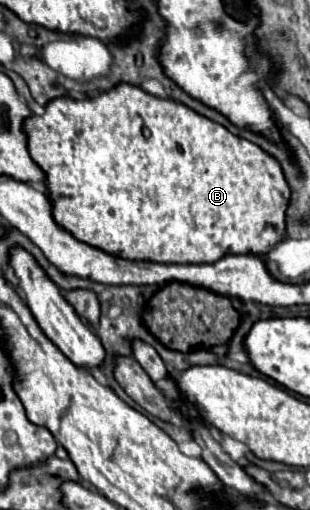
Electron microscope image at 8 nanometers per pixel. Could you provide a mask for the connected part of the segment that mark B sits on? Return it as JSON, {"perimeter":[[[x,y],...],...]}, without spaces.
{"perimeter":[[[118,83],[110,91],[104,91],[88,99],[72,99],[72,97],[50,99],[50,103],[46,103],[44,115],[42,117],[30,115],[28,119],[24,119],[22,129],[28,139],[28,151],[32,161],[44,173],[44,185],[48,191],[48,199],[52,203],[54,221],[62,229],[72,233],[78,241],[98,247],[114,257],[132,259],[132,261],[154,261],[154,263],[214,263],[222,255],[230,255],[230,253],[236,253],[236,255],[266,253],[270,251],[270,247],[274,247],[278,241],[284,239],[284,213],[290,199],[290,189],[278,161],[266,155],[258,145],[250,143],[248,139],[232,135],[226,127],[198,115],[196,111],[192,111],[182,103],[152,97],[150,93],[130,83]]]}

